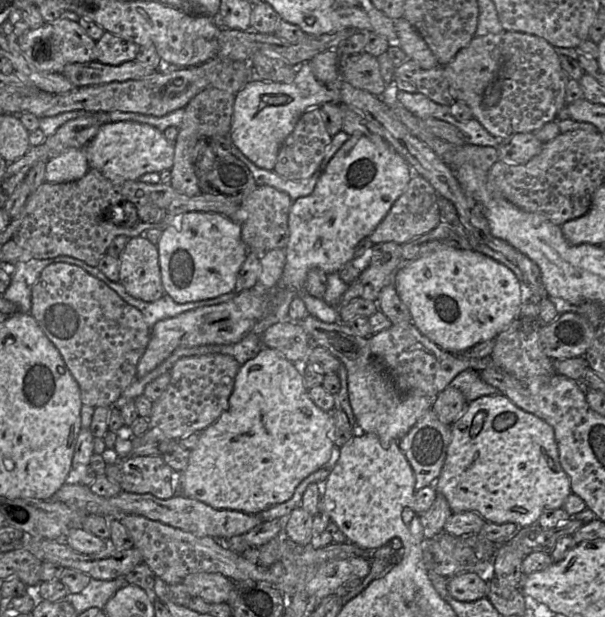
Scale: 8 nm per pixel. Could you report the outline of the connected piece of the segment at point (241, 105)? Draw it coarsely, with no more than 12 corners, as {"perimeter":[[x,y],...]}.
{"perimeter":[[309,61],[291,83],[251,81],[235,97],[233,143],[274,170],[302,115],[339,92]]}

